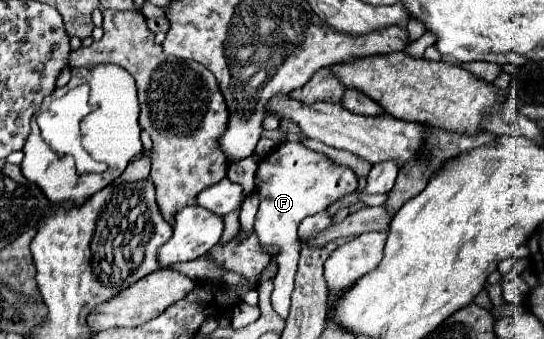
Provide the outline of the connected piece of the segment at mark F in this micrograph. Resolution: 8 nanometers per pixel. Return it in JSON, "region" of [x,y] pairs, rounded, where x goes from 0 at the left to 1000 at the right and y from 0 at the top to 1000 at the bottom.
{"region":[[[518,419],[507,431],[493,460],[485,460],[471,501],[471,560],[478,578],[478,614],[467,655],[467,684],[474,690],[478,720],[507,726],[515,743],[507,755],[511,808],[504,820],[504,861],[500,861],[500,909],[526,938],[533,909],[533,873],[540,855],[540,808],[548,791],[551,761],[551,708],[544,696],[548,661],[581,625],[599,619],[614,590],[651,566],[658,555],[654,507],[636,490],[621,484],[592,448],[577,448],[551,419]]]}

